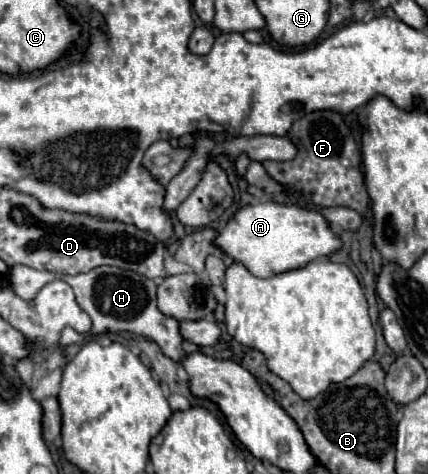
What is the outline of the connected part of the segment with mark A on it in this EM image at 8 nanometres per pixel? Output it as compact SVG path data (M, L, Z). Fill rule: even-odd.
M273 199L241 207L215 243L221 245L229 257L243 263L255 277L273 277L277 273L301 269L317 257L337 253L343 245L319 211L299 205L283 205Z

